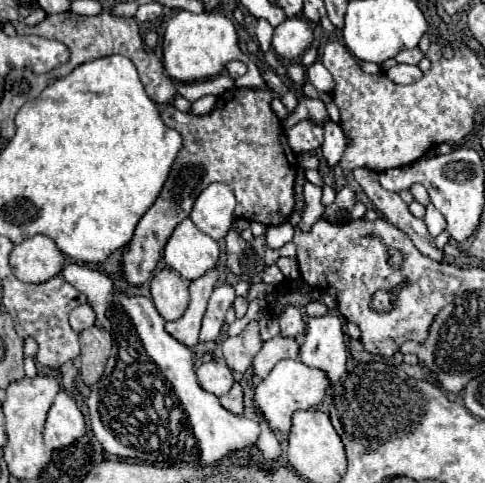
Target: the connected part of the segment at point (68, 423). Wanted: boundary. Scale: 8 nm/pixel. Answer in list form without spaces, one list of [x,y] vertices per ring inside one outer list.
[[[60,391],[48,411],[44,427],[46,447],[62,449],[84,437],[84,433],[86,433],[86,423],[76,401],[66,391]]]

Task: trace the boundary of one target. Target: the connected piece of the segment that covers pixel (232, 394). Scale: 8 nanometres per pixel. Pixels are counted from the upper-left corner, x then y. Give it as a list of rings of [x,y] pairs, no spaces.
[[[234,383],[228,393],[220,395],[220,403],[222,403],[222,407],[228,409],[230,413],[242,415],[244,405],[242,405],[242,387],[240,387],[240,383]]]

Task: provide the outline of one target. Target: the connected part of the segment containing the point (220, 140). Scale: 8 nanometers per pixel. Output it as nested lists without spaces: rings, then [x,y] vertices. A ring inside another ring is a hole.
[[[234,87],[220,95],[216,107],[204,117],[182,113],[172,103],[160,111],[162,121],[182,133],[184,149],[178,153],[162,193],[138,221],[134,237],[122,255],[120,275],[128,285],[142,287],[152,279],[172,231],[190,215],[196,197],[204,189],[204,181],[206,187],[214,181],[222,181],[232,187],[238,201],[236,217],[260,221],[264,225],[280,225],[288,221],[288,215],[294,209],[294,179],[298,161],[286,141],[282,121],[270,107],[272,97],[276,97],[276,93],[270,89],[260,91]]]

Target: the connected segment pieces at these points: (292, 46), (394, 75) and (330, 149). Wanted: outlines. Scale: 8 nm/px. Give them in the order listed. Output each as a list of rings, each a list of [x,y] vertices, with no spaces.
[[[286,19],[282,25],[274,29],[272,47],[280,57],[296,59],[304,55],[312,39],[312,29],[306,19]]]
[[[396,65],[396,67],[390,67],[386,71],[386,75],[390,77],[390,81],[394,83],[400,83],[400,85],[408,85],[408,83],[414,83],[422,77],[422,71],[420,67],[416,65]]]
[[[324,123],[324,143],[322,143],[322,155],[328,161],[330,167],[338,165],[342,153],[346,147],[344,131],[336,123]]]

